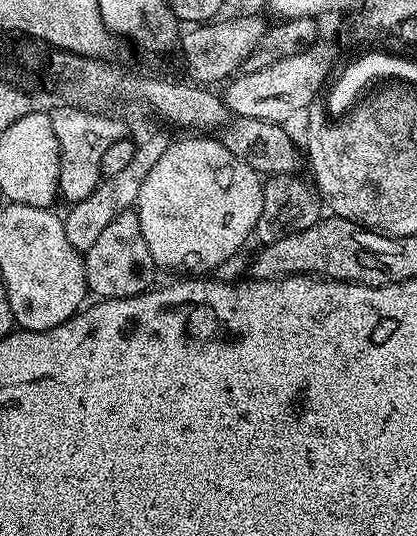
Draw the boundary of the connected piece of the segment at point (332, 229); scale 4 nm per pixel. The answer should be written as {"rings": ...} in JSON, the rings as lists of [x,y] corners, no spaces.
{"rings":[[[323,216],[319,222],[304,231],[264,245],[260,254],[251,262],[250,277],[280,279],[290,278],[292,274],[306,274],[337,282],[370,283],[371,254],[367,250],[359,254],[359,238],[355,233],[357,227],[349,219]]]}

